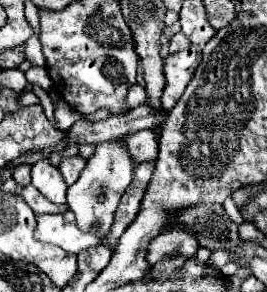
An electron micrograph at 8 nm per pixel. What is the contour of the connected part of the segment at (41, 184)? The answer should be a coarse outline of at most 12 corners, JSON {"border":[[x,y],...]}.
{"border":[[48,159],[32,165],[32,185],[52,203],[66,203],[68,185]]}

